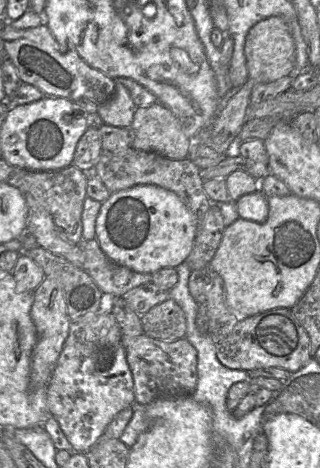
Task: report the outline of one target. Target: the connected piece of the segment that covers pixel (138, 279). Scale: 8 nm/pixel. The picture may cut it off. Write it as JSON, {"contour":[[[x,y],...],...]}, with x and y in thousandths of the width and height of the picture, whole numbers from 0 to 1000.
{"contour":[[[303,511],[253,515],[244,524],[263,543],[256,575],[328,632],[384,635],[403,620],[475,600],[472,585],[434,583],[347,558]]]}

